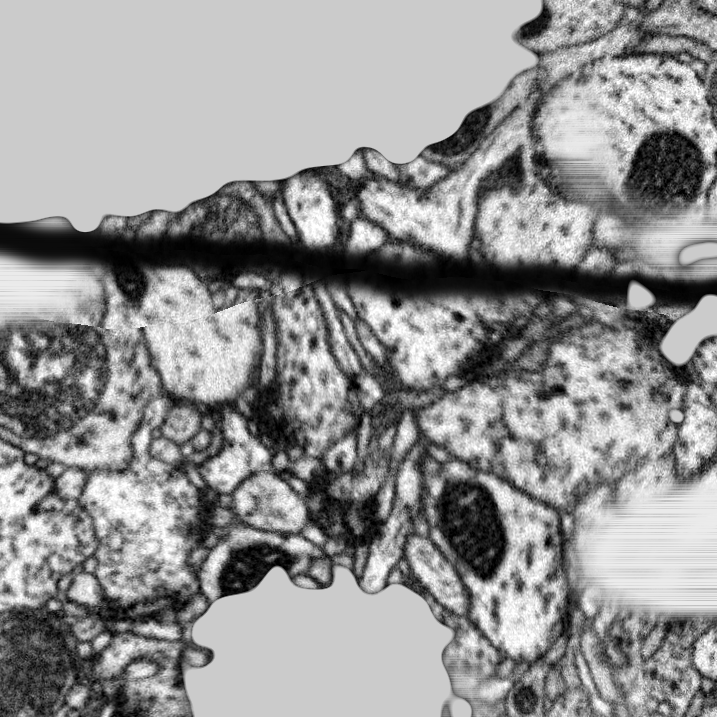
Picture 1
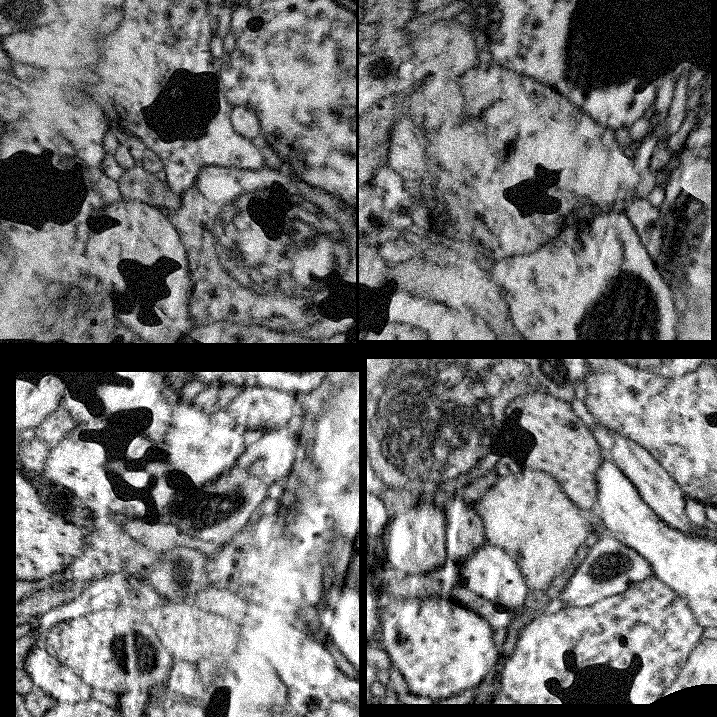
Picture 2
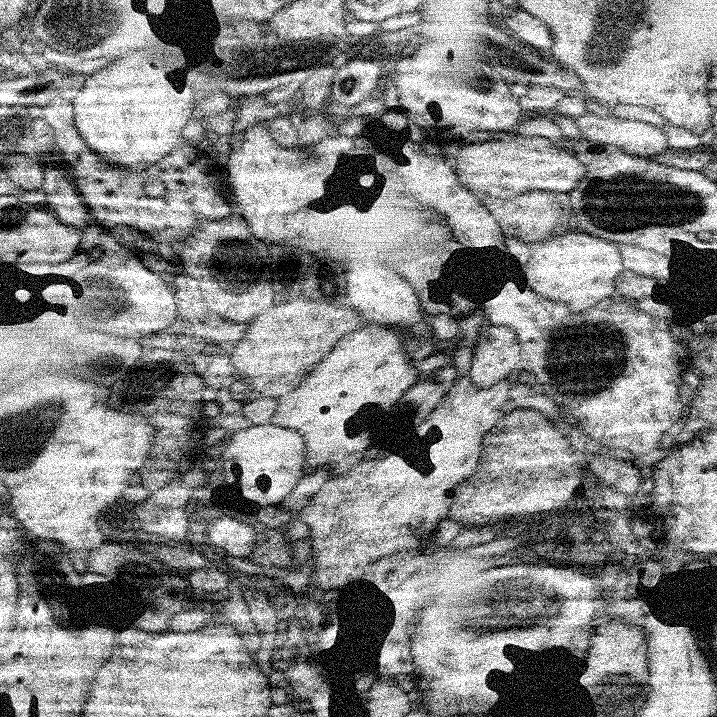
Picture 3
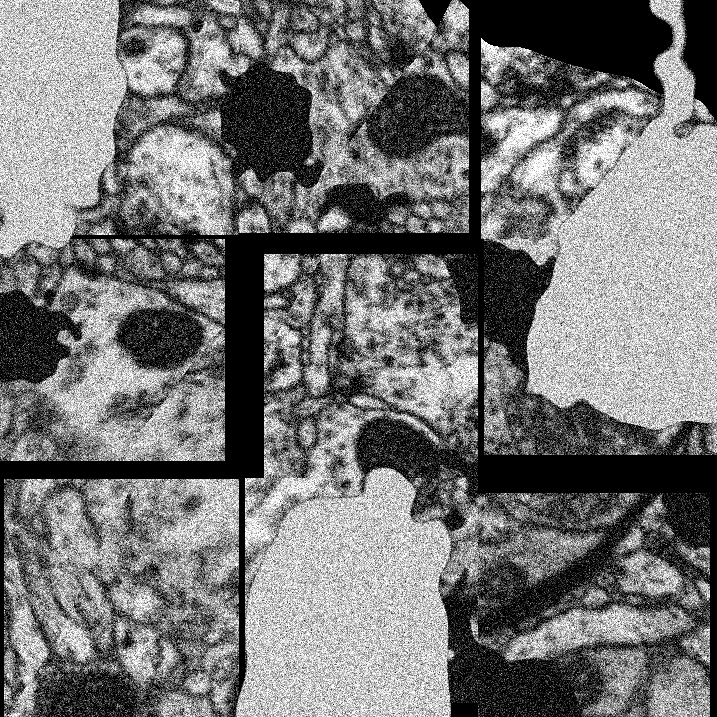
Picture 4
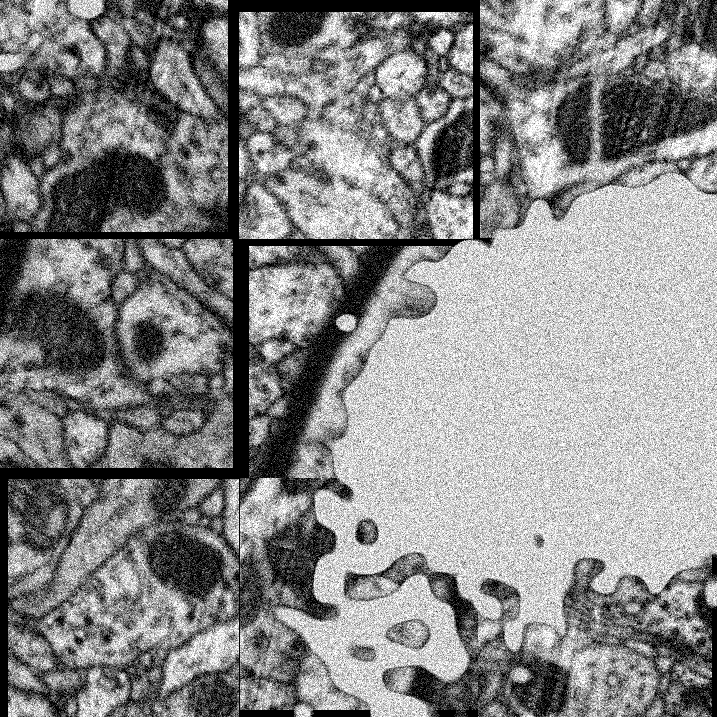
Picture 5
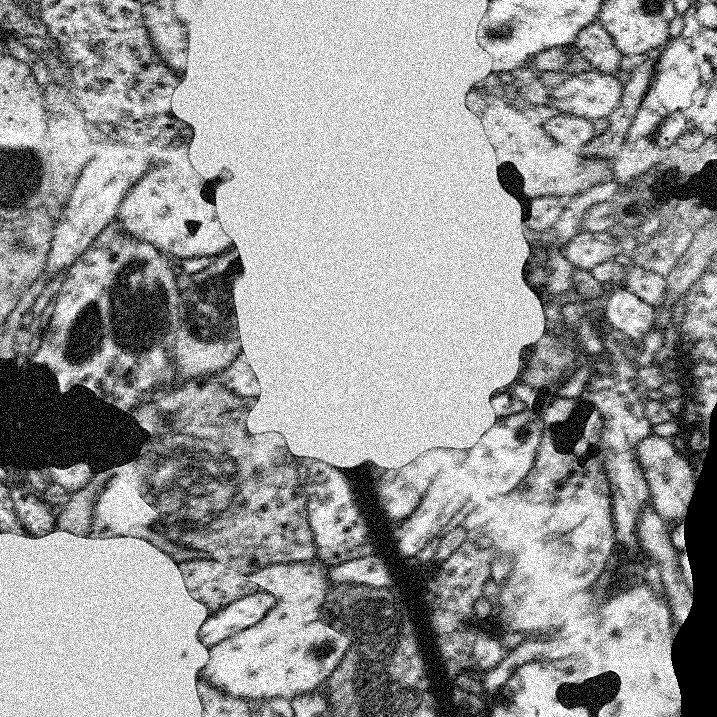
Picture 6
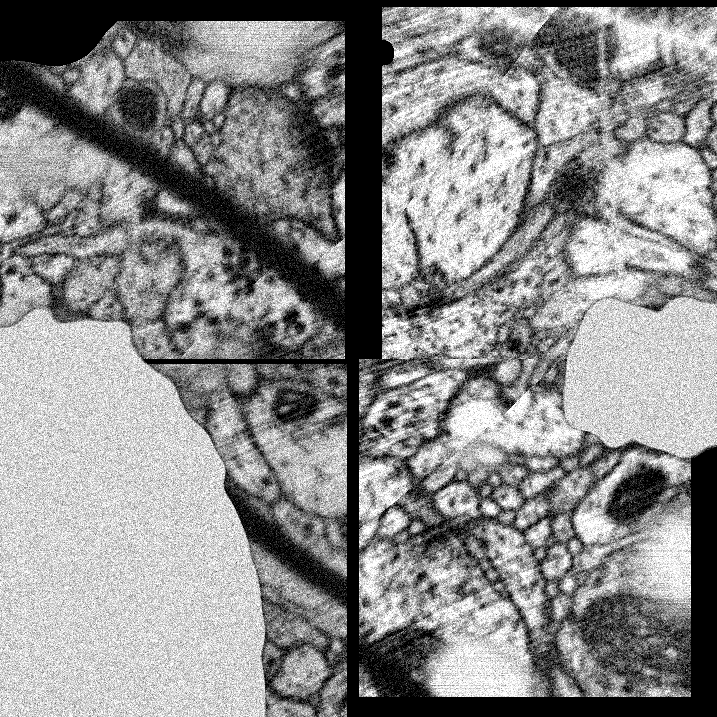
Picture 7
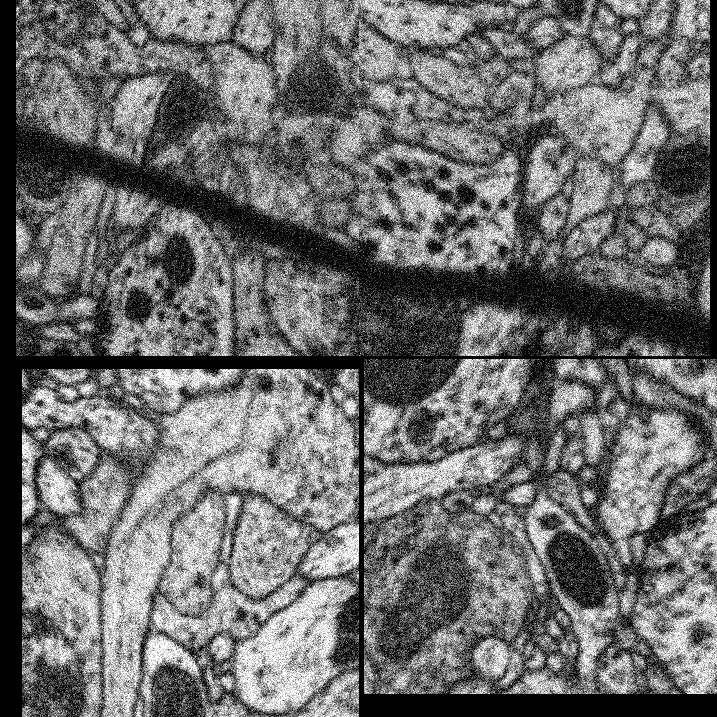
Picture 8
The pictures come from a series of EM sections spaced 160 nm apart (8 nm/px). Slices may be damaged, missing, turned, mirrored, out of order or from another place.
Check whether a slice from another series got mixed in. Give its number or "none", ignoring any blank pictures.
3

